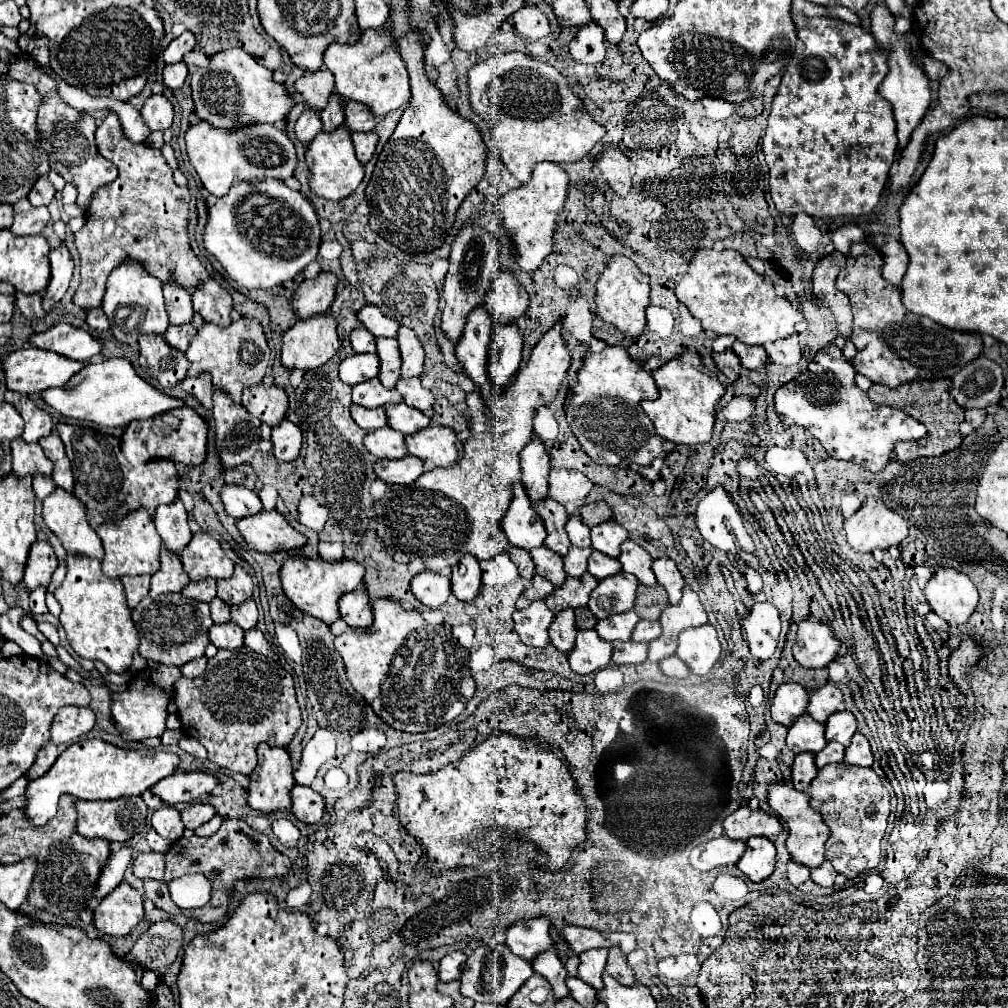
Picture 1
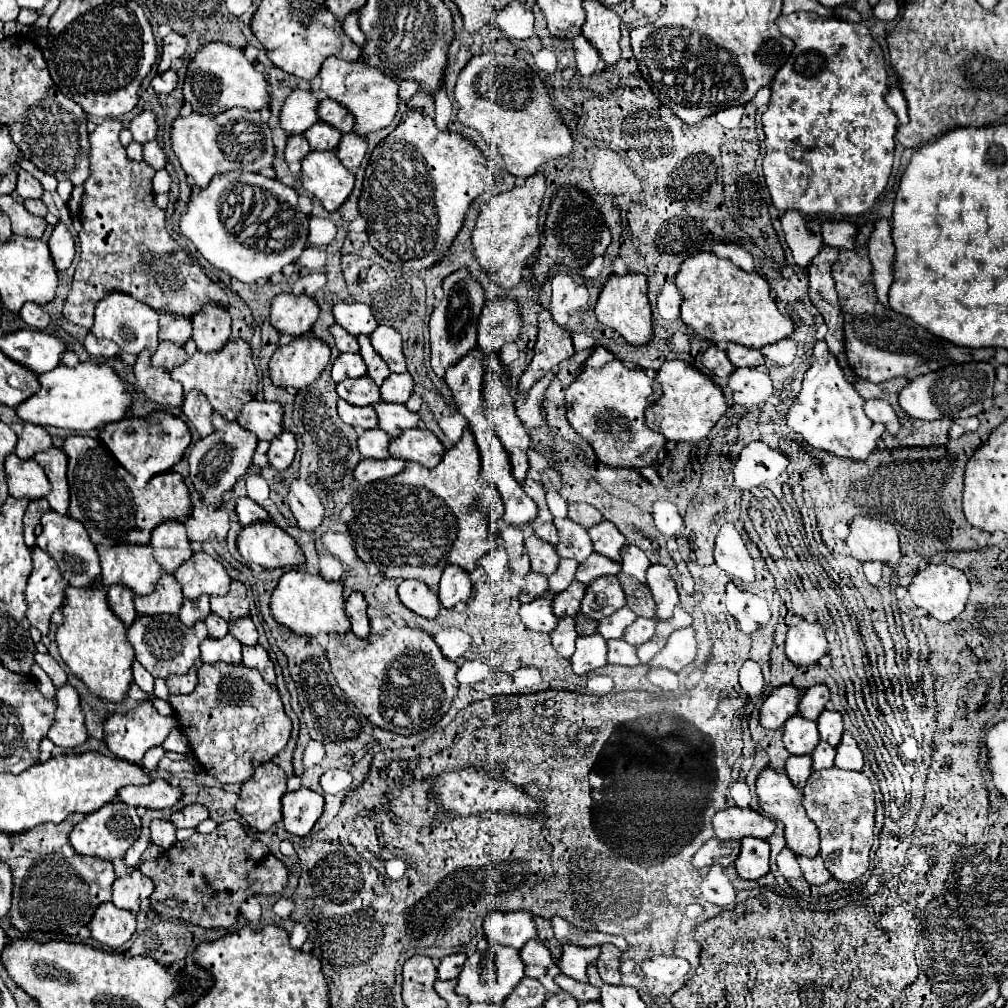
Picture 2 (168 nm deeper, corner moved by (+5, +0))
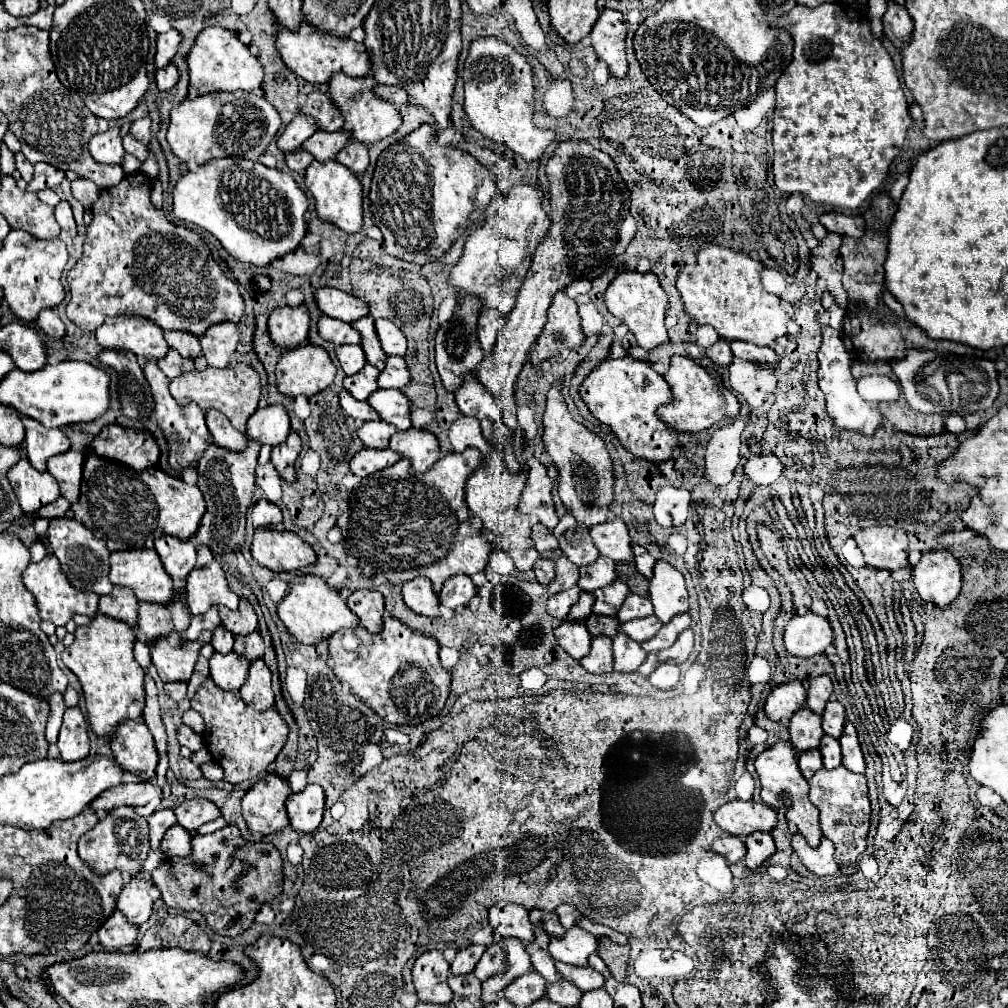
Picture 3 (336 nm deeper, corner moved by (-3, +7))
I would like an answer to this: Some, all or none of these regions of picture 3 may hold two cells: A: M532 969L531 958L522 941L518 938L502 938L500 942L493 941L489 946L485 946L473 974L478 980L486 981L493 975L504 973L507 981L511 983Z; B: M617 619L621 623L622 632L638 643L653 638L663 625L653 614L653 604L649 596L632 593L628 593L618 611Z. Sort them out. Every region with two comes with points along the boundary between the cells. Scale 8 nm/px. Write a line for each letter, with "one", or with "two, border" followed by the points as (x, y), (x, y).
A: one
B: two, border (652, 614), (628, 619), (621, 623)

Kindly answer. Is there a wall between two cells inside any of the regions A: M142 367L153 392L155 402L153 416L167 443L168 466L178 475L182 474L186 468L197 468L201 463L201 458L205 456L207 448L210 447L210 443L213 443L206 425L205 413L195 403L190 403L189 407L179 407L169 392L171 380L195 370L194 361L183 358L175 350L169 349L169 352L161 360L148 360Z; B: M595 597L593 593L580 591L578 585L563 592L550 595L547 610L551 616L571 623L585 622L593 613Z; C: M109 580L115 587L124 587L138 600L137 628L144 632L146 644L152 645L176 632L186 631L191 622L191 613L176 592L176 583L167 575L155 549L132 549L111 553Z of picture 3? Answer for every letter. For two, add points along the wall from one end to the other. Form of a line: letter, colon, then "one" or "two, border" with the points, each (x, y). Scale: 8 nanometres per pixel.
A: two, border (157, 361), (157, 367), (170, 381)
B: two, border (581, 591), (577, 601), (567, 612), (567, 619)
C: two, border (176, 592), (173, 600), (167, 605), (153, 602), (139, 603)

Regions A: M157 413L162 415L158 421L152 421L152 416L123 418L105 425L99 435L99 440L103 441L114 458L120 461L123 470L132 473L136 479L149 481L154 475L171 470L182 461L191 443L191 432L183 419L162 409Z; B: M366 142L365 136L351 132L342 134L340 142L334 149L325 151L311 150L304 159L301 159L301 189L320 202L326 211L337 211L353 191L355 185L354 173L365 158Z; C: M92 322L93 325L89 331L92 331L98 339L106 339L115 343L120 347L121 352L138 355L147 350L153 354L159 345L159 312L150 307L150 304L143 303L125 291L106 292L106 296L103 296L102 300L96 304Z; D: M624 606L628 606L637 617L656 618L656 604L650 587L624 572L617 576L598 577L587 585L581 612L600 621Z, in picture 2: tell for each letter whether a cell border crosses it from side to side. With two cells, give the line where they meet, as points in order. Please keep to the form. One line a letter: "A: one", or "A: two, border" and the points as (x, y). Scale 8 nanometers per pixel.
A: one
B: two, border (336, 148), (337, 157), (353, 174)
C: one
D: two, border (617, 576), (623, 591), (627, 605)

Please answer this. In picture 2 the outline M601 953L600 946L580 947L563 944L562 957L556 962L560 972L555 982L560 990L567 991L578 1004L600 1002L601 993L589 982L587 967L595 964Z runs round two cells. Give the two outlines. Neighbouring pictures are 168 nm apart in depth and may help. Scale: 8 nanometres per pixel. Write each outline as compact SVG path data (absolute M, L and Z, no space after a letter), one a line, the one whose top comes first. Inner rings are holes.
M563 944L562 957L556 962L563 975L575 981L582 983L589 982L587 967L590 964L595 964L601 953L600 946L596 947L580 947Z
M562 973L556 975L555 982L560 986L560 990L570 993L578 1004L593 1001L600 1002L601 993L597 987L590 982L582 983L581 981L575 981Z

